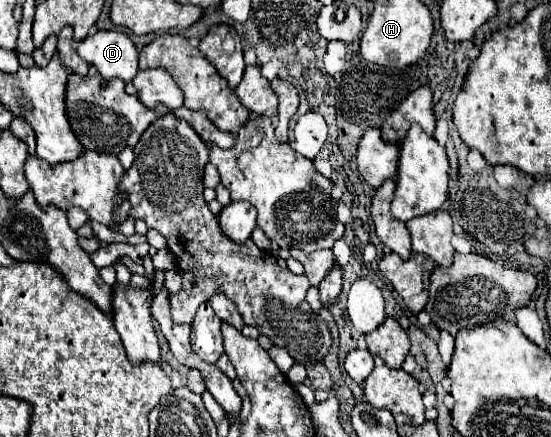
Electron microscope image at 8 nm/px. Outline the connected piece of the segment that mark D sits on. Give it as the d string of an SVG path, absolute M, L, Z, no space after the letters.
M97 30L79 42L77 52L85 62L93 64L103 78L121 78L129 82L139 70L137 46L125 32Z

